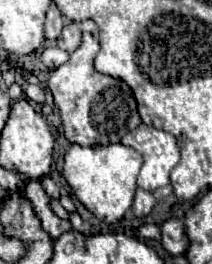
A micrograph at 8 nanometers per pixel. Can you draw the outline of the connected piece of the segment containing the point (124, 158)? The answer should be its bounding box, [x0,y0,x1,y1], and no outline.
[62,143,142,223]

